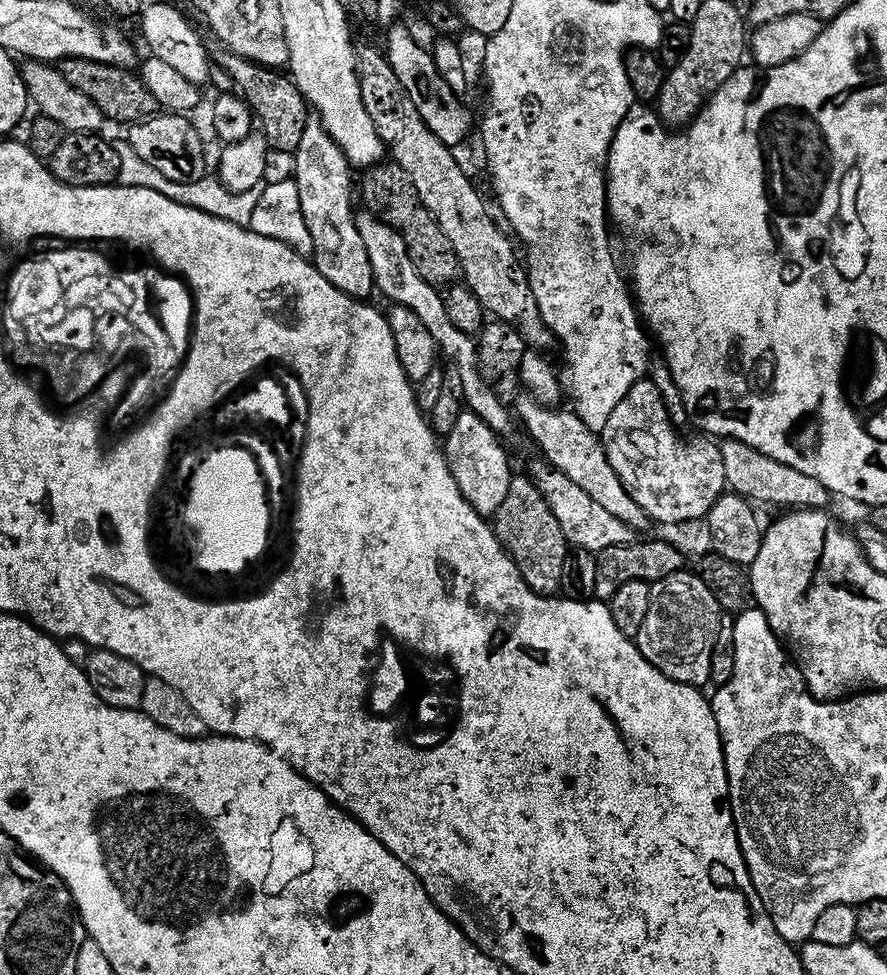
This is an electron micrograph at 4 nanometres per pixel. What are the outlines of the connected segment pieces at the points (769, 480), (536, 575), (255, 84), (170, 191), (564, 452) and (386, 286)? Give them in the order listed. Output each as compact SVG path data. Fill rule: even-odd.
M724 440L720 444L720 453L726 465L728 488L749 502L784 508L780 510L824 510L829 507L828 503L833 503L832 493L826 490L826 486L822 486L822 482L818 482L818 478L809 478L802 474L802 470L794 470L794 466L774 462L774 458L754 450L754 446L746 442Z
M513 475L510 494L506 494L502 510L495 514L494 531L530 590L551 597L561 591L562 570L566 570L570 545L566 534L562 534L562 526L558 526L558 518L554 518L554 510L546 506L546 498L542 498L538 486L527 475Z
M220 50L217 56L215 53L214 60L220 63L221 70L236 83L235 91L247 100L258 121L259 131L268 140L269 149L296 153L298 142L302 142L302 134L306 134L306 126L310 123L310 105L292 81L291 75L266 68L263 64L253 64L245 56L227 50Z
M126 138L115 139L113 144L122 161L118 178L121 187L158 190L159 193L165 194L165 196L171 200L175 200L180 205L190 205L192 208L202 210L212 217L222 218L224 221L240 227L251 227L255 207L258 206L259 199L262 198L267 188L265 181L260 181L251 190L240 192L230 191L229 188L221 183L219 177L212 174L192 183L170 182L164 174L155 170L154 166L150 166L148 162L142 161L142 158L138 156L138 152L134 150L132 144Z
M521 394L517 398L516 408L514 404L514 412L519 423L520 420L524 423L524 428L532 435L533 442L544 451L543 459L547 463L557 468L562 474L566 474L566 478L570 478L570 482L582 486L582 490L586 490L586 494L590 494L590 498L594 498L594 502L598 502L598 506L605 507L610 514L614 514L616 518L626 522L631 528L643 530L644 527L649 527L650 521L646 510L642 510L642 506L638 506L638 502L634 502L634 498L630 498L630 494L626 490L626 486L622 486L614 466L610 466L601 437L589 430L586 422L582 422L582 418L576 415L575 411L560 411L539 404L533 396L527 394Z
M364 210L357 215L356 225L358 234L362 234L362 242L366 242L366 254L370 254L370 266L374 266L374 278L379 295L384 295L386 299L392 300L393 305L414 310L418 314L418 319L430 330L430 335L434 337L437 349L451 362L462 374L462 390L464 391L464 402L467 411L473 412L490 430L494 430L496 435L507 437L508 427L514 424L514 416L506 405L500 401L500 396L491 388L486 379L484 371L480 369L480 349L477 341L471 336L467 336L454 322L450 322L450 317L446 315L446 306L441 289L435 284L426 282L422 274L418 274L418 266L410 258L406 250L404 236L398 234L398 230L391 228L386 222L382 222L371 212Z

